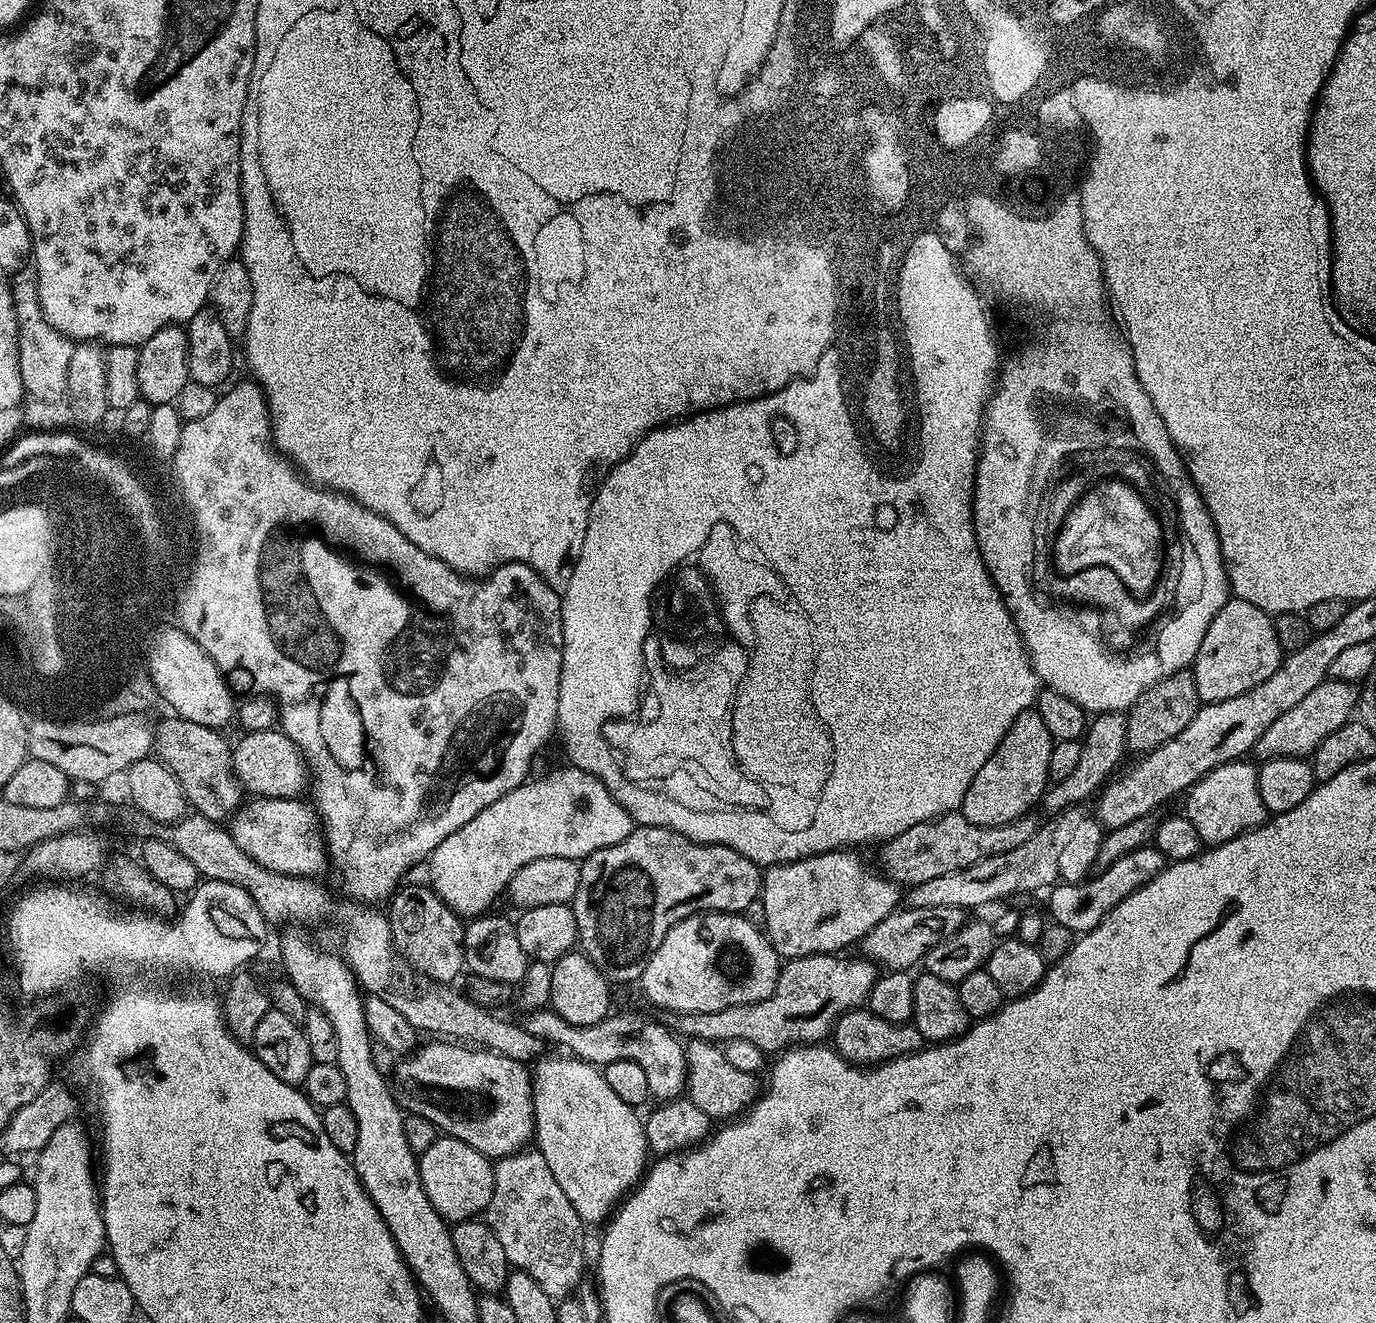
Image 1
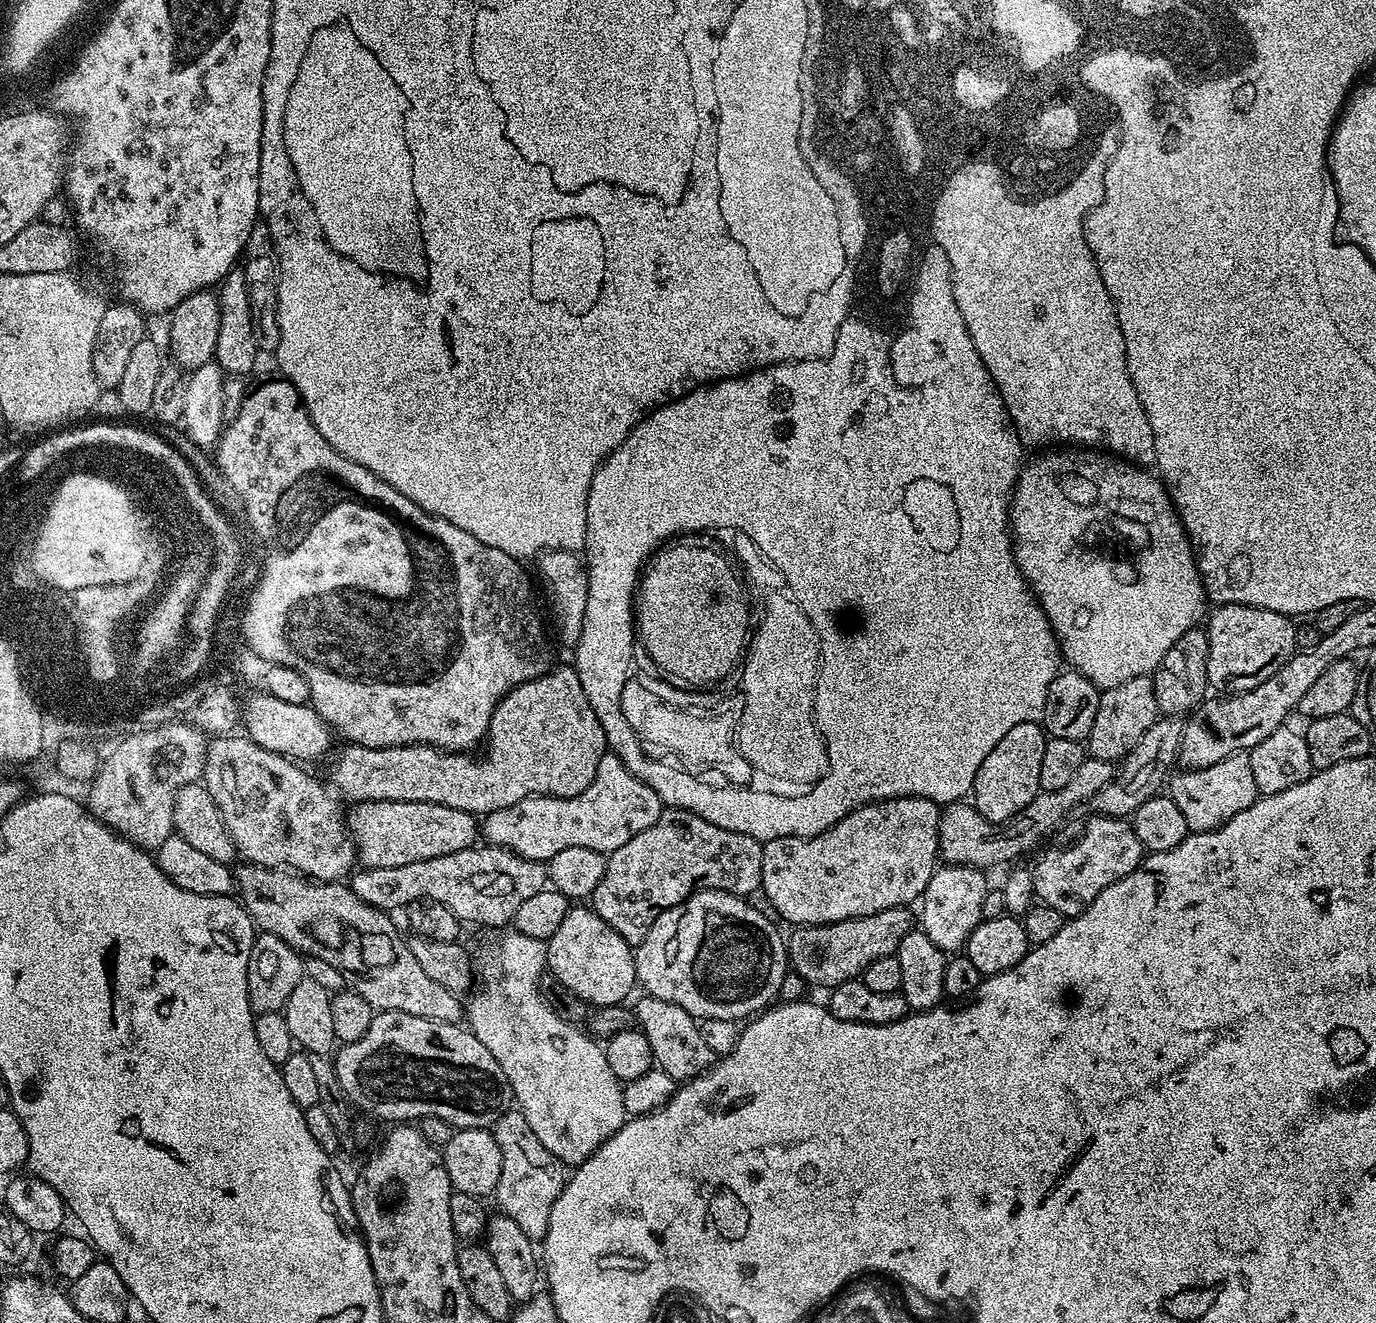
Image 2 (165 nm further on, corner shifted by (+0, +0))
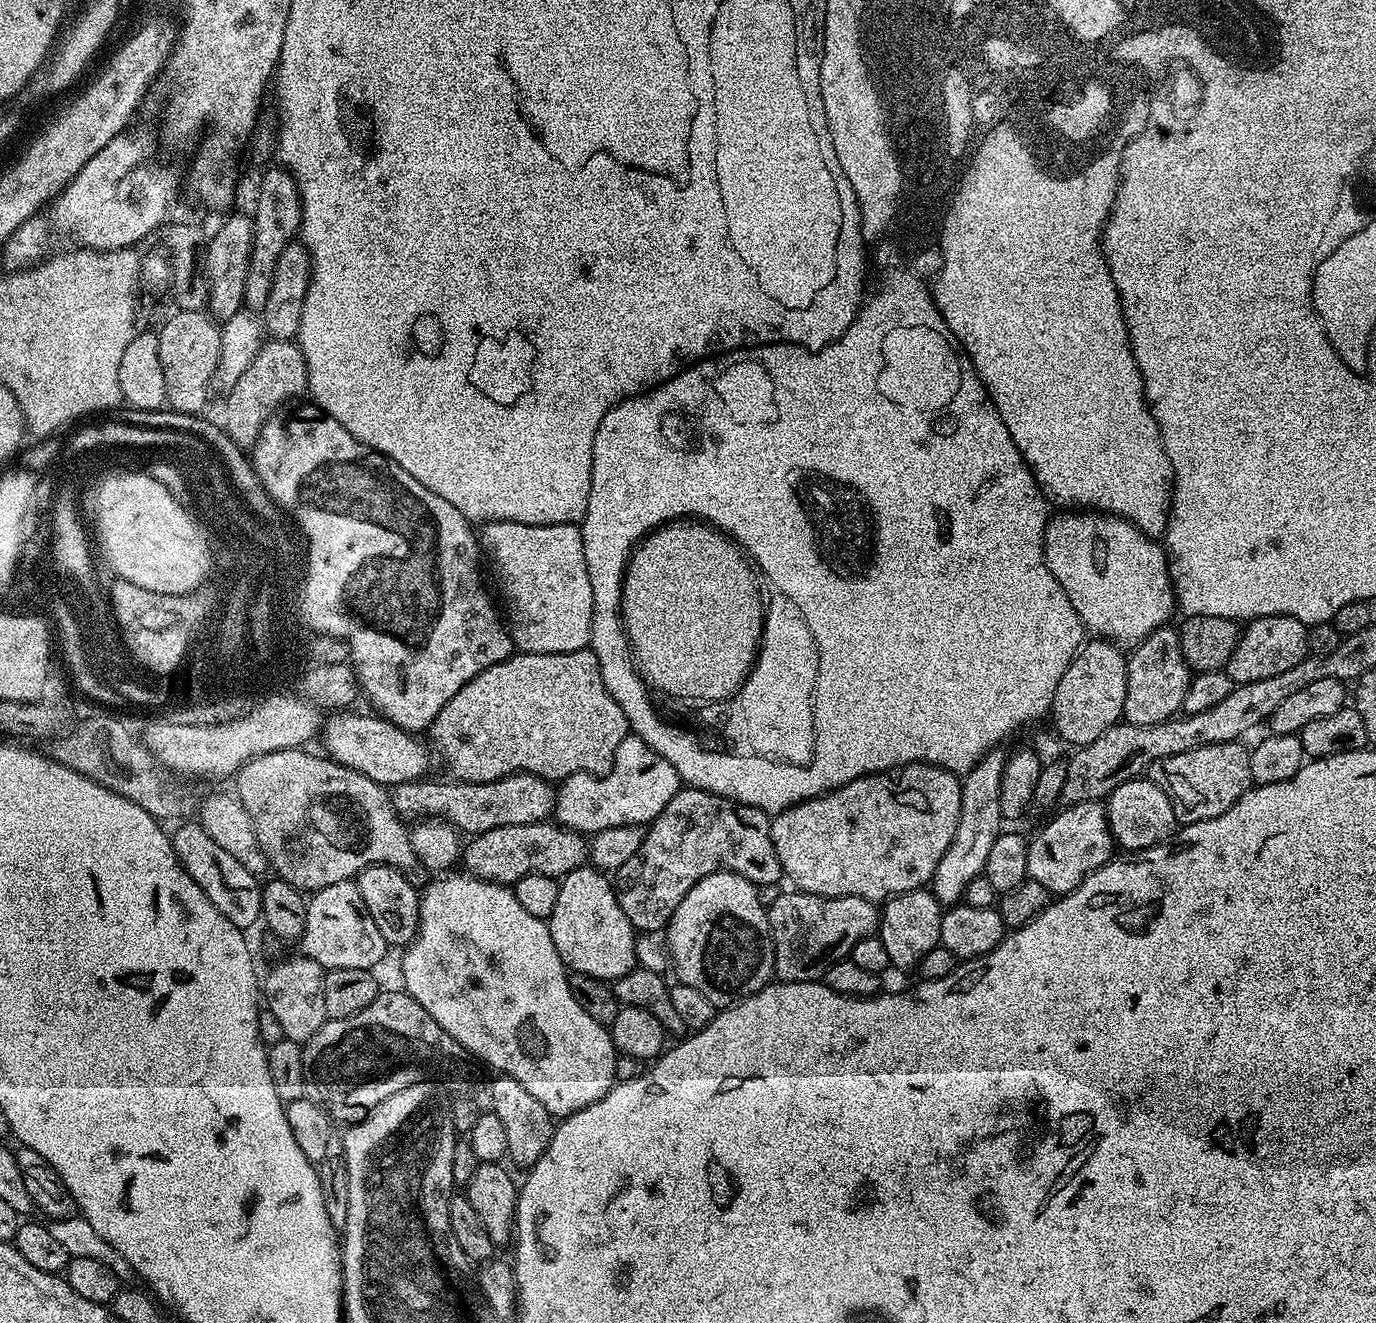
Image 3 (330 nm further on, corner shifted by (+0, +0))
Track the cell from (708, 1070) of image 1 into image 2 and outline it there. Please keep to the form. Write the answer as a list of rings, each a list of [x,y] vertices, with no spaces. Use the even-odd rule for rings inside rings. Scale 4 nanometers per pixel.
[[[647,994],[641,997],[636,1008],[634,1007],[634,1020],[640,1031],[646,1034],[646,1042],[650,1042],[655,1067],[670,1074],[670,1078],[677,1082],[692,1080],[702,1075],[707,1068],[711,1068],[714,1054],[702,1038],[697,1017],[691,1016],[674,1002],[662,1002],[662,998],[654,998]]]

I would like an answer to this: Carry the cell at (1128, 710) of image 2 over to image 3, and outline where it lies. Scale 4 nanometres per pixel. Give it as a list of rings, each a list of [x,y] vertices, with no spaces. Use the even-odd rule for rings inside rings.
[[[1172,626],[1154,630],[1135,645],[1131,652],[1127,657],[1128,677],[1123,719],[1138,726],[1150,726],[1173,719],[1183,709],[1186,690],[1193,678],[1193,673],[1182,658],[1179,631]]]

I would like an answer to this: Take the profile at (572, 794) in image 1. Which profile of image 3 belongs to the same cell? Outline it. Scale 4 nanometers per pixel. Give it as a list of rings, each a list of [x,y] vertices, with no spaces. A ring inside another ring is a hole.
[[[630,734],[622,738],[614,754],[614,766],[605,776],[594,776],[590,772],[579,772],[568,776],[555,789],[555,823],[575,832],[595,834],[627,824],[647,826],[666,810],[666,802],[682,787],[680,775],[651,748],[642,742],[642,738]]]

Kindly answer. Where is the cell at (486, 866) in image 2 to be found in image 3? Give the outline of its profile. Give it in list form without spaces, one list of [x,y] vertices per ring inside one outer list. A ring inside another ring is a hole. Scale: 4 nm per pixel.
[[[555,822],[523,824],[522,826],[498,826],[498,830],[486,830],[473,835],[463,845],[462,864],[471,875],[490,880],[494,884],[511,886],[526,874],[546,874],[563,878],[570,870],[585,867],[588,860],[588,840],[585,833],[564,828]]]

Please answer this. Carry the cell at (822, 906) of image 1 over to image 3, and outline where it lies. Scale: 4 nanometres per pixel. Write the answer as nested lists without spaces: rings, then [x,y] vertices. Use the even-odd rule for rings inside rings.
[[[906,764],[903,768],[897,768],[890,772],[852,780],[832,792],[825,792],[823,796],[815,796],[802,801],[801,804],[795,804],[786,810],[775,813],[771,817],[770,838],[774,842],[774,850],[778,854],[781,873],[787,879],[789,876],[796,883],[793,885],[801,892],[819,896],[853,896],[854,898],[866,898],[873,902],[891,900],[893,896],[903,892],[924,888],[938,870],[938,862],[942,862],[942,854],[946,854],[950,842],[954,842],[954,830],[958,830],[958,814],[962,806],[961,781],[961,777],[957,773],[947,772],[945,768],[935,768],[932,764]]]

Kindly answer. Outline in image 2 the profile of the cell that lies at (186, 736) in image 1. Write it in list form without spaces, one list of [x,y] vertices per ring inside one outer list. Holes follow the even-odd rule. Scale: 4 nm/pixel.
[[[236,735],[208,740],[202,783],[222,814],[237,853],[263,868],[291,870],[321,882],[343,881],[358,857],[341,797],[325,781],[324,785],[303,772],[297,761],[258,746],[247,735]]]

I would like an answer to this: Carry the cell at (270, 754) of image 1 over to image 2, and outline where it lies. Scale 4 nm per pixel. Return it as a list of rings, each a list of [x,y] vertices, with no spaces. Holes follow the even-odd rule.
[[[560,666],[553,667],[551,673],[547,676],[539,676],[533,680],[527,680],[522,682],[516,688],[512,688],[508,691],[501,700],[496,704],[496,709],[494,714],[490,718],[490,726],[488,727],[488,735],[483,741],[482,749],[484,748],[484,753],[481,756],[472,756],[476,754],[469,754],[468,752],[446,752],[439,748],[434,748],[430,744],[399,744],[393,748],[367,748],[361,744],[349,743],[347,745],[348,749],[337,758],[336,761],[332,764],[332,780],[330,779],[330,784],[333,789],[338,790],[339,795],[343,797],[345,801],[348,802],[359,802],[361,800],[389,800],[390,802],[430,802],[431,804],[441,804],[442,806],[450,806],[454,810],[466,810],[467,812],[472,813],[473,816],[477,818],[483,818],[488,815],[488,813],[493,812],[494,810],[502,810],[506,806],[514,806],[514,802],[522,802],[526,798],[531,796],[557,796],[558,798],[570,798],[571,796],[577,796],[582,794],[582,790],[586,790],[586,786],[590,786],[590,782],[594,782],[594,778],[598,774],[598,762],[602,762],[605,752],[609,751],[608,739],[606,734],[602,730],[602,722],[598,722],[598,714],[594,714],[594,710],[590,706],[590,702],[586,698],[586,690],[582,690],[582,682],[578,682],[578,674],[576,673],[575,667],[568,666],[568,668],[560,668]]]

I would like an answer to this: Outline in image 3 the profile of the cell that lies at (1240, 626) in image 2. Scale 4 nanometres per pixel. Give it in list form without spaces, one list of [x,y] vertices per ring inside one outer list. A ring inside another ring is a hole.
[[[1260,616],[1247,621],[1226,665],[1233,685],[1262,682],[1273,674],[1282,674],[1282,670],[1290,670],[1290,666],[1298,666],[1298,662],[1309,655],[1308,629],[1309,625],[1289,616]]]

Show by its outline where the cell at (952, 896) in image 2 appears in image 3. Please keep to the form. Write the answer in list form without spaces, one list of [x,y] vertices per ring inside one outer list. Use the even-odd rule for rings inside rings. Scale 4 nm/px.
[[[1000,748],[987,752],[961,781],[960,797],[962,806],[958,814],[958,830],[954,830],[954,842],[942,854],[942,862],[938,862],[938,870],[930,881],[930,891],[944,906],[955,906],[964,899],[966,886],[974,882],[974,878],[984,875],[986,858],[990,858],[990,846],[1000,837],[1002,831],[1001,814],[1001,778],[1007,760],[1005,752]]]

